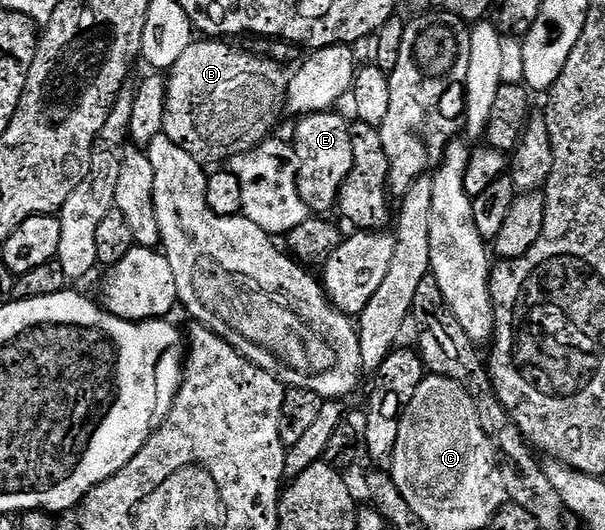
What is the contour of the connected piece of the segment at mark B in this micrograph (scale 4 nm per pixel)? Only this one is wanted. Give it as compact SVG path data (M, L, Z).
M198 38L190 43L188 50L184 50L184 54L180 54L180 58L176 58L176 62L168 69L168 87L166 89L166 113L164 114L164 134L172 142L176 142L176 146L180 146L180 150L188 150L188 154L192 154L192 158L196 158L199 164L203 166L218 166L223 162L233 159L235 156L244 155L255 151L259 145L269 140L277 126L278 119L284 116L286 107L286 85L288 83L288 72L285 72L283 65L273 58L265 60L262 56L253 56L250 52L241 52L238 48L233 48L233 43L223 42L218 38Z

